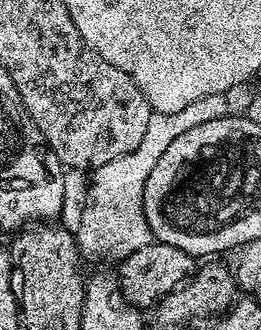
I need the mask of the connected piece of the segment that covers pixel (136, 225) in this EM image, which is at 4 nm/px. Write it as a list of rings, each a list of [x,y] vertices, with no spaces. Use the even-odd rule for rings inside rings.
[[[226,95],[201,98],[185,106],[185,110],[177,110],[177,114],[152,112],[145,138],[141,138],[141,146],[137,146],[137,150],[121,158],[113,158],[113,162],[105,162],[105,166],[90,173],[91,185],[87,188],[87,197],[79,212],[79,229],[76,227],[73,232],[80,257],[108,256],[114,262],[119,262],[124,256],[141,250],[141,246],[149,246],[153,242],[143,209],[145,182],[149,172],[153,166],[157,166],[157,158],[165,154],[173,138],[185,134],[185,130],[193,130],[193,126],[201,126],[203,122],[213,122],[213,118],[228,115],[227,99]]]

